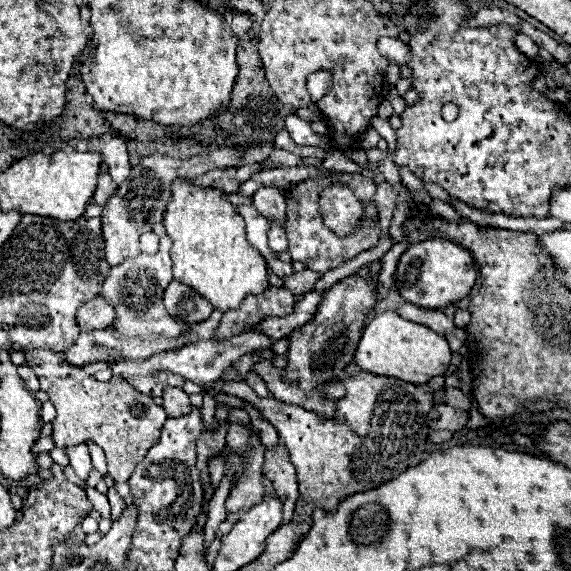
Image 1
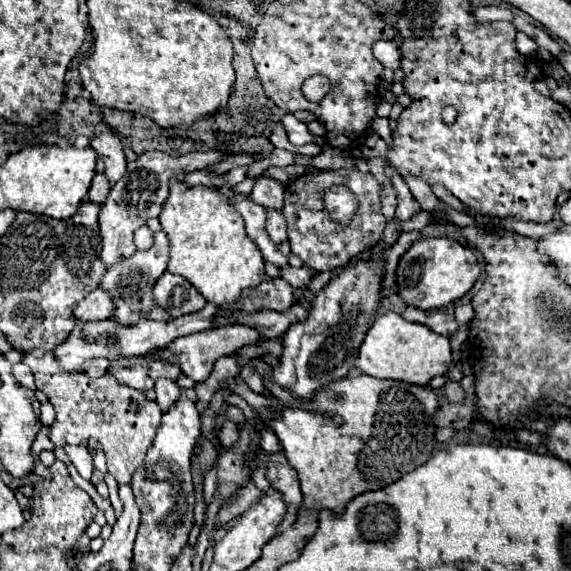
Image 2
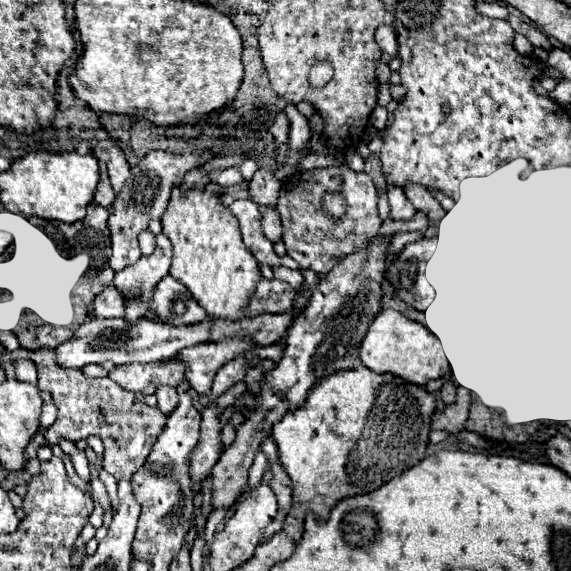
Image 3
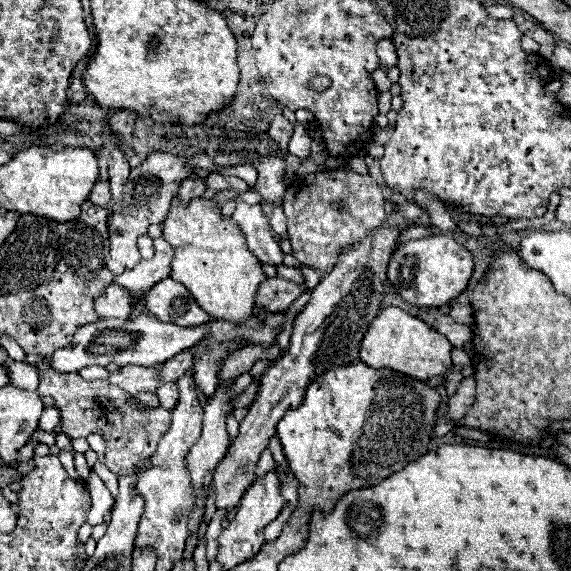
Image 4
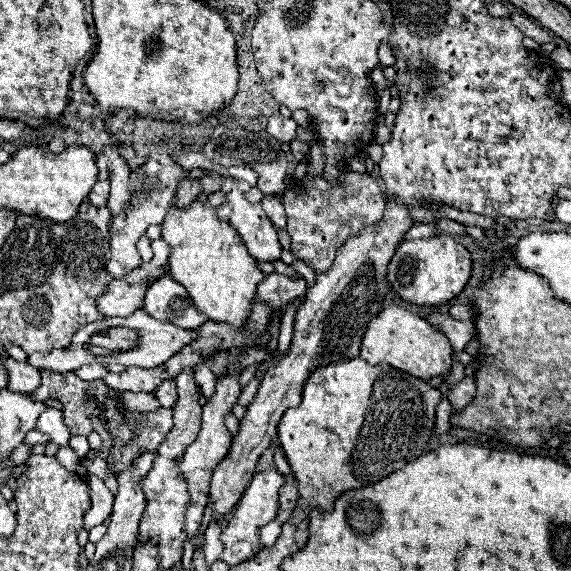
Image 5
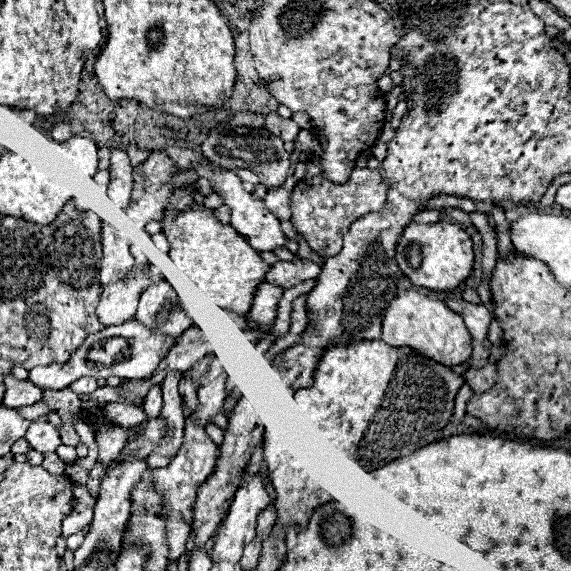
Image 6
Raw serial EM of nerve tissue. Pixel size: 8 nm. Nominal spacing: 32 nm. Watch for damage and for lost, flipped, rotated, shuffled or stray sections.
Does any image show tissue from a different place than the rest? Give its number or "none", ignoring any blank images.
none

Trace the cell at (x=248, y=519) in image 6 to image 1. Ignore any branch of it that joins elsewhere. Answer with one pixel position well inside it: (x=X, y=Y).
(x=244, y=544)

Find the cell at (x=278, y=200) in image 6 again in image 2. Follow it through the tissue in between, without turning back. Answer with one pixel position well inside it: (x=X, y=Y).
(x=277, y=231)

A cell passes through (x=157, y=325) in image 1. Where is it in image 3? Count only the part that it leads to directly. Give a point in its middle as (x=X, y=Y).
(x=137, y=282)

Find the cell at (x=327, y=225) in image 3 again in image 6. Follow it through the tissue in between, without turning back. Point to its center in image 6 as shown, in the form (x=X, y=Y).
(x=324, y=212)

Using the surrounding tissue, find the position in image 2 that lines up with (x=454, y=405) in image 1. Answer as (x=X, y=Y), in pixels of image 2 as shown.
(x=456, y=403)

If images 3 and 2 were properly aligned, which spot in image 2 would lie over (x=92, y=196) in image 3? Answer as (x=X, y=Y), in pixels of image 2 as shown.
(x=84, y=191)

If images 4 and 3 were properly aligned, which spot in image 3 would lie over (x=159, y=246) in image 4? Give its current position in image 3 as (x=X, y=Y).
(x=158, y=242)

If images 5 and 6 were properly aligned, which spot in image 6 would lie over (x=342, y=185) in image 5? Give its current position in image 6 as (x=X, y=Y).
(x=346, y=180)

